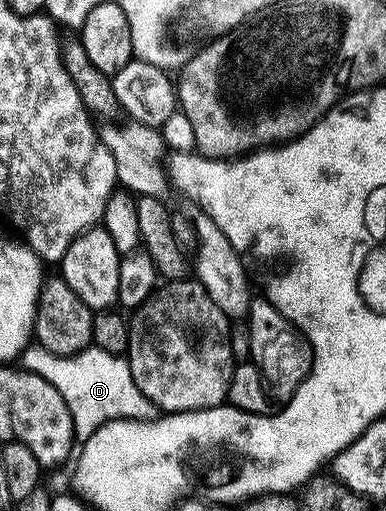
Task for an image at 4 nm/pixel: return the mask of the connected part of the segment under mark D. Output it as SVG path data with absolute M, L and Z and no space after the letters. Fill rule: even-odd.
M88 347L73 357L58 357L42 351L36 354L25 361L26 368L44 377L61 393L71 412L76 438L88 439L108 422L120 419L146 422L156 416L157 406L137 387L126 356L94 347Z

